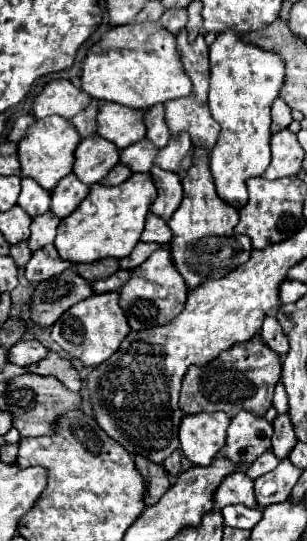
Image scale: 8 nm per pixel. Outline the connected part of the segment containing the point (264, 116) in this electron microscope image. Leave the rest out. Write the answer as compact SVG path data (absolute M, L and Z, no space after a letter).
M219 34L211 44L211 86L209 108L221 126L215 148L211 150L211 172L217 194L233 208L247 204L245 180L261 176L271 164L269 152L269 106L279 96L283 86L285 66L277 54L259 50L257 46L241 42L237 34Z

